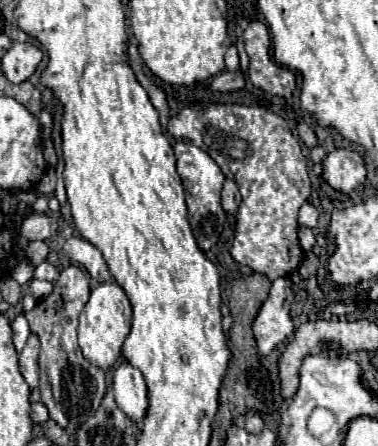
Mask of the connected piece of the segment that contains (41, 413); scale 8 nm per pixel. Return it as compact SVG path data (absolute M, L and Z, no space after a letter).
M33 403L31 405L31 421L37 425L37 423L45 423L49 419L47 415L47 409L43 403Z

